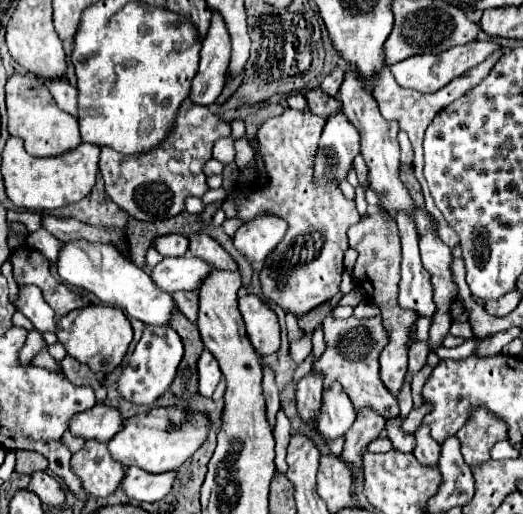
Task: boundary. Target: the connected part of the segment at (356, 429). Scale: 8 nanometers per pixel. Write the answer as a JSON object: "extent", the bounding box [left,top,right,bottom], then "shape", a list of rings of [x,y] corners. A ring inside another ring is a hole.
{"extent":[342,407,386,471],"shape":[[[368,407],[358,409],[354,425],[344,435],[342,459],[350,461],[360,471],[360,467],[362,467],[360,449],[378,437],[378,433],[384,429],[384,423],[386,423],[384,417],[378,415],[374,409],[368,409]]]}

